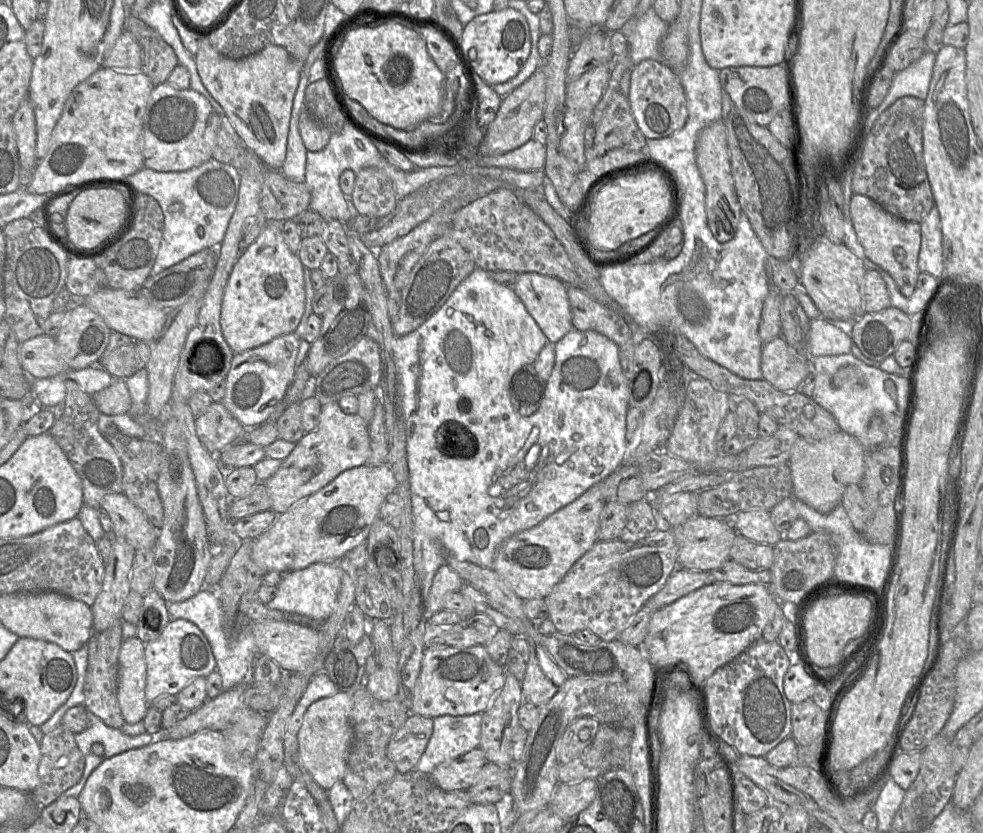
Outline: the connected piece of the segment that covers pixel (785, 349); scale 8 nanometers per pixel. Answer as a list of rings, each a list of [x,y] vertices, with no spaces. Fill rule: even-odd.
[[[783,337],[763,344],[763,380],[783,392],[794,392],[811,373],[811,361],[793,349]]]

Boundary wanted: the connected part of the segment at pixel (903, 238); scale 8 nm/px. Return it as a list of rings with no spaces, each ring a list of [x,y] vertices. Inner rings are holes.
[[[853,194],[850,200],[850,215],[865,255],[891,275],[903,296],[910,297],[920,274],[918,270],[920,223],[897,218],[874,200],[861,194]]]

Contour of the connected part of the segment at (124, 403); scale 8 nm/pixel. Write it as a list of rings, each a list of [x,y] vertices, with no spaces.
[[[117,378],[108,387],[90,395],[97,409],[107,415],[129,413],[131,398],[126,383]]]

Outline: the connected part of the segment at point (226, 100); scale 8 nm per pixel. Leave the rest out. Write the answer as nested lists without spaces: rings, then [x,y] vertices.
[[[208,38],[202,39],[194,59],[204,87],[223,108],[245,147],[255,153],[266,166],[281,171],[286,157],[293,99],[303,65],[292,58],[286,49],[277,45],[267,46],[260,52],[242,59],[230,59],[217,52]]]

